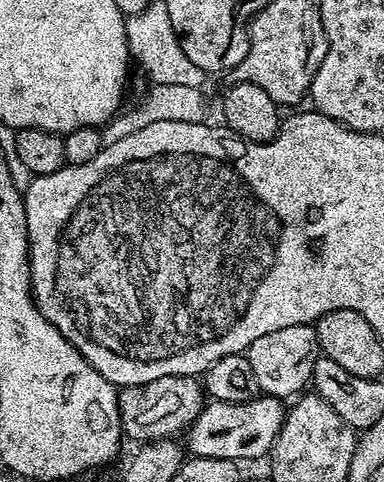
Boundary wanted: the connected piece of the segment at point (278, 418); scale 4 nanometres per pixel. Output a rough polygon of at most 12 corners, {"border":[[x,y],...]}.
{"border":[[281,400],[205,402],[187,428],[195,457],[260,459],[284,424]]}

